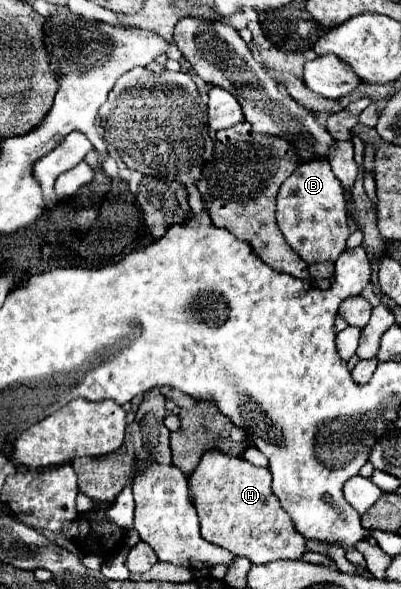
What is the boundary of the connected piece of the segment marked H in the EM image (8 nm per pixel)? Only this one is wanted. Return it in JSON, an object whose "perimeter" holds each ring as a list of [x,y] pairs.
{"perimeter":[[[217,448],[207,450],[189,476],[189,494],[199,516],[201,536],[207,542],[227,548],[235,556],[245,556],[253,564],[301,558],[305,552],[305,538],[291,526],[291,518],[271,494],[271,472],[267,468],[227,456]]]}

